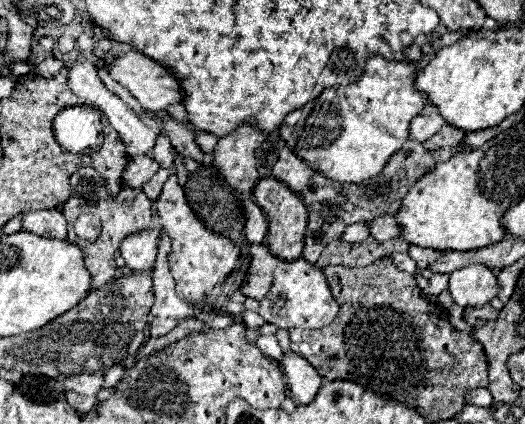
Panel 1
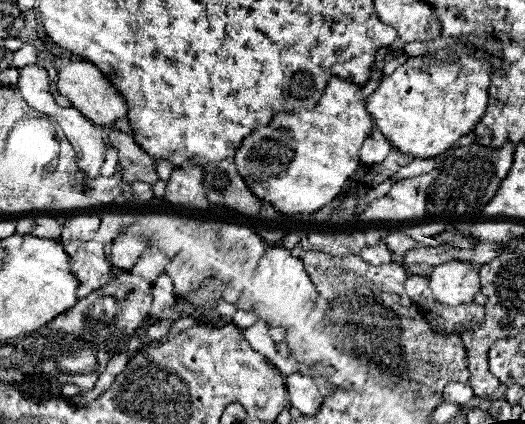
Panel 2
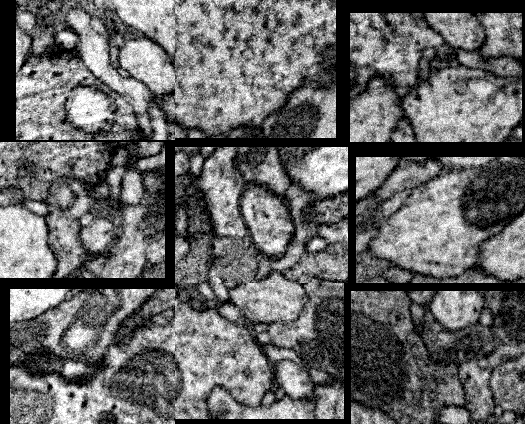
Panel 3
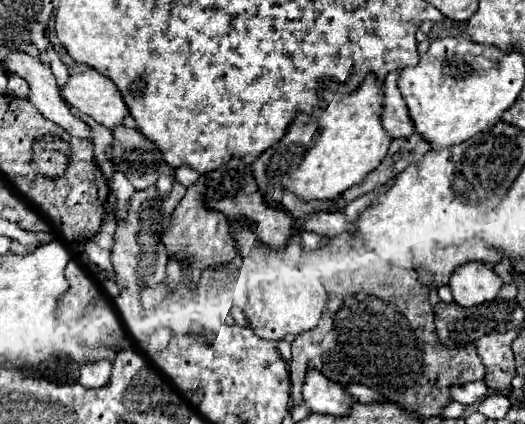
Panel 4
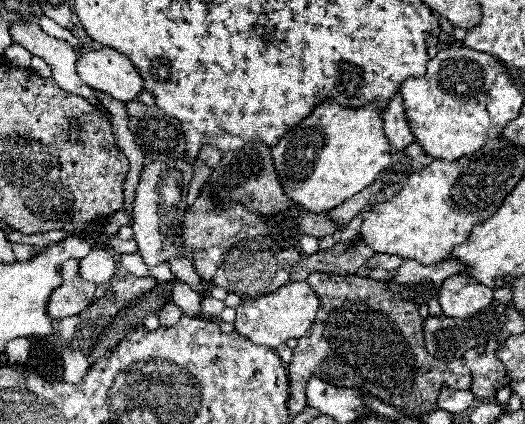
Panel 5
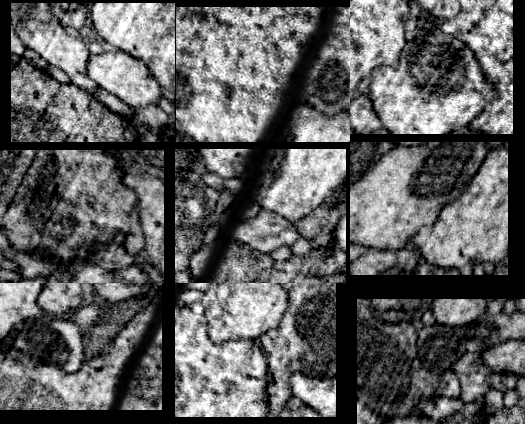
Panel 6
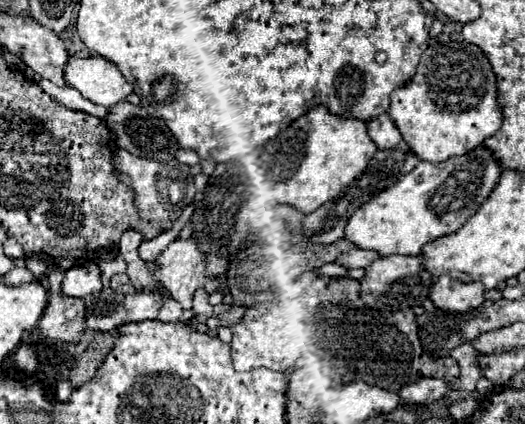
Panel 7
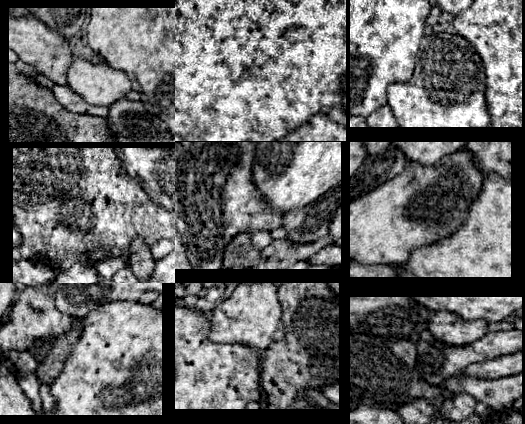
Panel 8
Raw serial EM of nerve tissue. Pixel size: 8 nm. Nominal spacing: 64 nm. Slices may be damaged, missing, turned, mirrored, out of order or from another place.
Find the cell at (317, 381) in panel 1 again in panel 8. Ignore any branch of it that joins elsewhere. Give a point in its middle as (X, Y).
(367, 423)

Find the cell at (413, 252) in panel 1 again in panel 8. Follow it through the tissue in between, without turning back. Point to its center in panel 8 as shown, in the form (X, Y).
(332, 254)

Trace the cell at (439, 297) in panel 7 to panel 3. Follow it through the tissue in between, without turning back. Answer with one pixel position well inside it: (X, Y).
(457, 305)

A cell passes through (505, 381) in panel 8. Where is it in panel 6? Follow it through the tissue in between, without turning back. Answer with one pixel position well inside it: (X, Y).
(503, 381)

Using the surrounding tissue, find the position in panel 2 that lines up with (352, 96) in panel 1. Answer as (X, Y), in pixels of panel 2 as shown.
(308, 116)

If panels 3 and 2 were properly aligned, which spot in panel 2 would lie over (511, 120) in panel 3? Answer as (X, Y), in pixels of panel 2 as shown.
(474, 111)

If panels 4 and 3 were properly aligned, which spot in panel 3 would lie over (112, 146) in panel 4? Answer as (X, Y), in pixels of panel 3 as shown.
(154, 109)

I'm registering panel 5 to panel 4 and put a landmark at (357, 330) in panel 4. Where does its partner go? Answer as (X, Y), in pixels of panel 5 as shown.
(354, 335)

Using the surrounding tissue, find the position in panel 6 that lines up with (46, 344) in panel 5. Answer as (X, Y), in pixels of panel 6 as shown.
(46, 333)

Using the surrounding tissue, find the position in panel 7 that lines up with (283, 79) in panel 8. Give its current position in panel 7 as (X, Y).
(280, 77)

